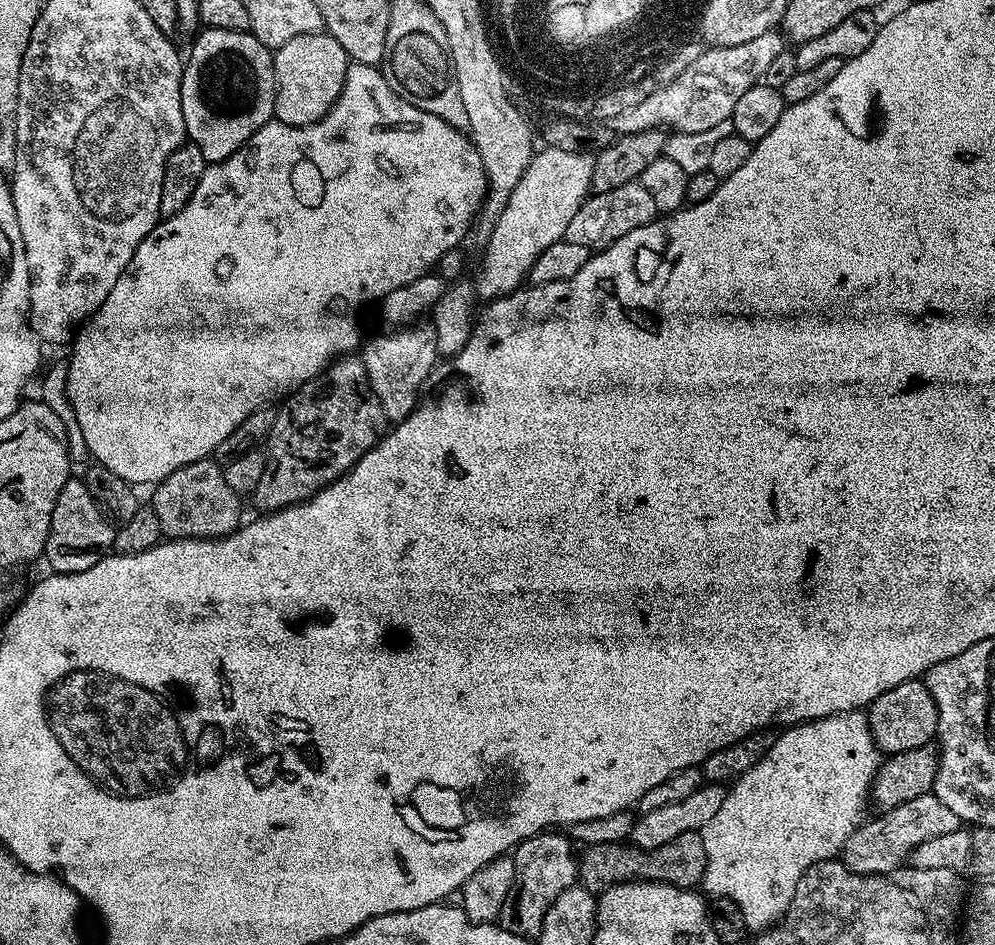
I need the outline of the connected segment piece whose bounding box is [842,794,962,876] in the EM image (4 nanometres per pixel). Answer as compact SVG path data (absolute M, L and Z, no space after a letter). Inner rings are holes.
M935 794L910 798L910 802L902 806L876 814L873 820L872 817L865 819L844 843L842 859L851 872L863 876L879 876L901 867L909 859L911 852L919 844L926 842L926 838L950 834L950 830L961 827L961 824L954 810L950 810L950 806L945 806Z

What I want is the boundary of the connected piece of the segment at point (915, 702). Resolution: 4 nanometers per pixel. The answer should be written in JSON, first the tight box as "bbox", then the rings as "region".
{"bbox":[866,678,938,754],"region":[[[920,678],[907,680],[898,686],[894,686],[894,690],[883,692],[874,703],[868,705],[866,715],[874,742],[880,747],[881,753],[884,754],[905,752],[906,750],[914,750],[932,744],[938,726],[938,706],[930,694],[927,683]]]}

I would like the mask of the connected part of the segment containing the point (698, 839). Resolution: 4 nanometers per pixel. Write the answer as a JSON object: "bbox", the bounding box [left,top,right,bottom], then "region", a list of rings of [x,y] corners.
{"bbox":[578,832,706,894],"region":[[[700,832],[678,834],[666,846],[641,850],[627,843],[589,844],[578,856],[578,876],[583,887],[599,894],[611,884],[625,880],[660,880],[663,884],[677,884],[679,888],[695,889],[703,881],[706,868],[706,846]]]}

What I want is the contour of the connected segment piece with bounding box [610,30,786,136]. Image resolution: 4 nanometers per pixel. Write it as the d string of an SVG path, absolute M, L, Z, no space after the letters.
M776 30L758 38L750 38L750 42L742 42L738 46L709 47L686 66L684 76L680 76L676 84L654 88L645 97L644 103L630 106L630 110L622 110L622 114L618 114L610 122L612 129L621 136L656 129L690 134L698 134L698 130L711 130L718 126L718 122L731 120L738 98L742 98L742 94L746 94L746 90L750 90L755 84L761 83L770 62L774 62L774 58L785 51L785 37Z

